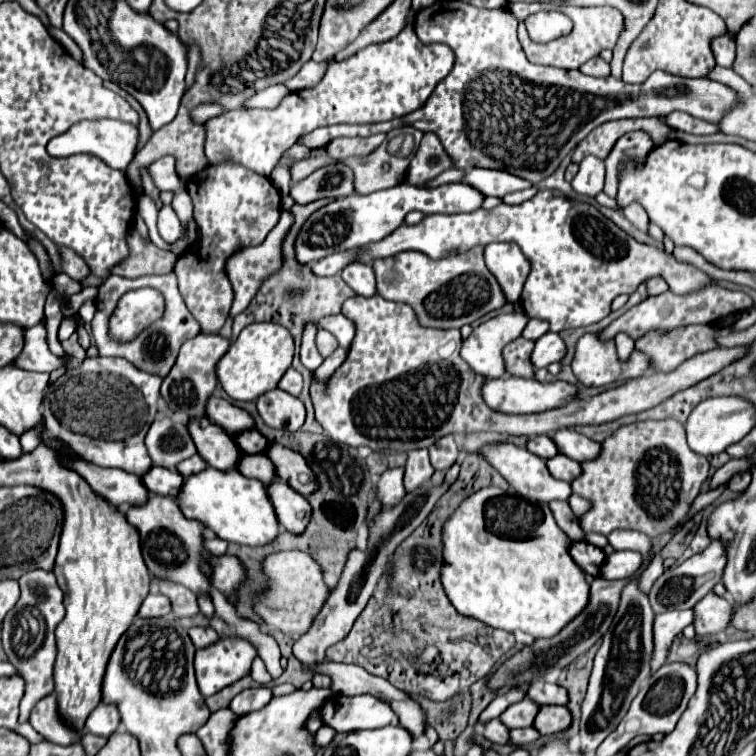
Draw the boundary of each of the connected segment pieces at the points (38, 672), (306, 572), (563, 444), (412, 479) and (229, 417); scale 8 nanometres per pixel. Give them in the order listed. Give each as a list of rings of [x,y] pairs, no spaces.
[[[33,570],[19,578],[21,598],[3,620],[3,650],[7,660],[15,666],[17,674],[25,678],[25,696],[21,700],[19,722],[27,722],[35,702],[53,692],[53,664],[57,656],[55,628],[65,616],[63,592],[57,586],[55,574],[45,570]]]
[[[279,552],[265,556],[263,574],[267,576],[267,590],[253,600],[253,610],[261,616],[263,622],[281,630],[281,632],[299,632],[303,634],[307,626],[311,626],[315,614],[323,608],[323,598],[327,598],[329,590],[323,584],[323,576],[319,566],[307,558],[303,552]]]
[[[565,428],[565,430],[555,432],[553,442],[555,442],[559,454],[565,454],[577,462],[585,462],[589,458],[595,458],[595,454],[599,454],[599,450],[601,450],[601,444],[575,432],[573,428]]]
[[[425,448],[409,452],[407,464],[405,464],[405,490],[411,492],[423,482],[427,482],[433,476],[433,466],[429,462],[429,454]]]
[[[215,396],[207,400],[207,418],[221,426],[227,434],[237,434],[239,430],[253,428],[253,418],[245,410]]]

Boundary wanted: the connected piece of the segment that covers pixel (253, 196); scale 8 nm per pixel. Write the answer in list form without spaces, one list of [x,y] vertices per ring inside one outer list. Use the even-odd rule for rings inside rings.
[[[231,160],[205,166],[189,180],[187,194],[193,200],[193,216],[199,224],[201,236],[175,264],[179,290],[189,312],[201,324],[201,332],[219,332],[233,302],[233,290],[225,276],[223,262],[239,248],[257,246],[265,240],[265,236],[279,222],[281,194],[271,186],[267,176],[261,176]]]

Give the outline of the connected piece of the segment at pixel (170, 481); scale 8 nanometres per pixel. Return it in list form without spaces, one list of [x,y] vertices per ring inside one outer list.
[[[151,466],[149,472],[143,474],[143,484],[149,492],[161,496],[175,496],[179,492],[179,486],[183,484],[183,476],[179,472],[163,470],[163,466]]]

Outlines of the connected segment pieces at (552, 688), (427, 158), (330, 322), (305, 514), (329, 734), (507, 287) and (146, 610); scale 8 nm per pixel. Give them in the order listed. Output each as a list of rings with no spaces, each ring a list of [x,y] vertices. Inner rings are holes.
[[[539,680],[539,682],[531,682],[529,688],[527,688],[527,696],[539,704],[539,706],[545,706],[545,704],[567,704],[567,692],[557,686],[557,684],[549,684],[545,680]]]
[[[425,134],[415,158],[411,160],[409,172],[407,172],[407,182],[421,186],[423,182],[435,178],[443,170],[451,168],[451,158],[447,158],[445,150],[439,146],[439,138],[435,134]]]
[[[341,313],[337,314],[337,316],[321,318],[321,320],[319,320],[319,328],[331,332],[331,334],[337,338],[339,346],[343,346],[343,348],[349,348],[351,340],[353,340],[353,336],[355,336],[355,326],[353,326],[353,322],[351,322],[349,318],[345,318]]]
[[[275,478],[267,486],[267,498],[271,500],[271,504],[275,508],[275,516],[277,516],[279,524],[285,530],[291,530],[293,534],[301,534],[303,526],[307,526],[307,518],[311,518],[311,506],[305,500],[305,496],[295,494],[295,490],[291,490],[291,486],[287,486],[285,482],[279,482],[279,478]]]
[[[321,726],[321,728],[317,730],[317,734],[315,734],[315,746],[317,746],[317,748],[325,748],[325,746],[331,742],[333,736],[335,736],[335,730],[331,730],[329,726]]]
[[[515,242],[489,244],[485,246],[485,262],[507,294],[507,300],[517,302],[521,288],[531,272],[531,264],[521,254],[521,248]]]
[[[149,594],[141,608],[139,608],[139,616],[141,618],[155,618],[155,616],[165,616],[171,612],[171,602],[167,596],[163,594]]]

